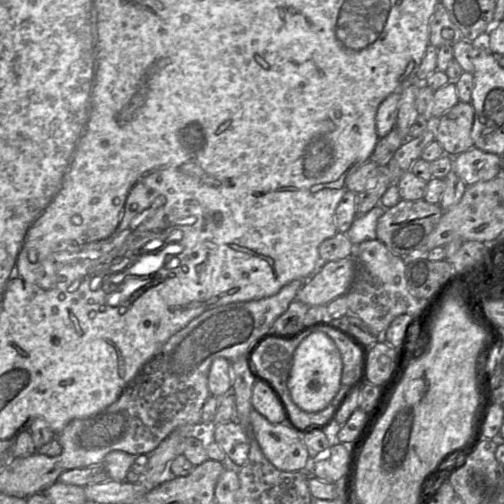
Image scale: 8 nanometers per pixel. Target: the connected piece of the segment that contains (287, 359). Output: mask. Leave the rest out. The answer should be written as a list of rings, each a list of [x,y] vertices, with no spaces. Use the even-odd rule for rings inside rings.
[[[309,327],[294,337],[274,335],[262,337],[256,342],[251,358],[256,373],[266,378],[276,388],[290,410],[297,411],[305,420],[318,422],[323,420],[324,416],[330,412],[332,404],[328,405],[327,410],[325,408],[317,413],[304,412],[292,402],[287,388],[294,351],[297,348],[295,345],[314,331],[317,331],[317,329]]]

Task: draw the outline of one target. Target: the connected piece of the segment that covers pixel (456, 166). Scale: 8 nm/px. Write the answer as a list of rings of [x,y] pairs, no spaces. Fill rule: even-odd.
[[[476,147],[453,158],[453,171],[467,186],[489,181],[501,174],[501,156],[482,151]]]

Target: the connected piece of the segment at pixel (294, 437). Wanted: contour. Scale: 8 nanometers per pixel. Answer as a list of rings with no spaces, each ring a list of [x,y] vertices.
[[[254,408],[250,412],[250,435],[254,438],[267,460],[278,470],[286,472],[307,472],[312,462],[304,445],[303,437],[287,424],[273,424]]]

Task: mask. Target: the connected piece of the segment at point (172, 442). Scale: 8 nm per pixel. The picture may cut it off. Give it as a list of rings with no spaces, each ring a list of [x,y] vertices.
[[[201,423],[195,426],[183,426],[172,431],[159,445],[158,447],[150,453],[149,463],[146,472],[143,475],[140,475],[140,480],[138,481],[146,487],[146,493],[159,486],[163,482],[171,478],[170,475],[170,466],[173,460],[179,455],[182,454],[182,446],[185,443],[185,439],[188,437],[195,438],[204,438],[205,446],[207,442],[215,442],[213,439],[213,428],[216,425],[212,423]]]

